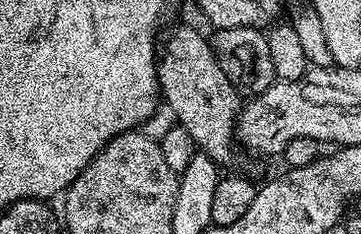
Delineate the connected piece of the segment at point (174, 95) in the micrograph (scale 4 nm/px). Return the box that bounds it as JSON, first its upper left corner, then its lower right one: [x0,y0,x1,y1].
[156,25,242,163]

